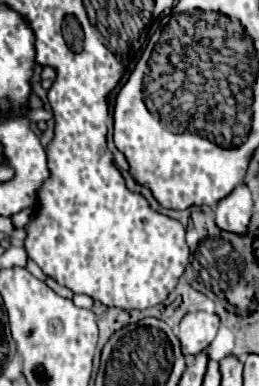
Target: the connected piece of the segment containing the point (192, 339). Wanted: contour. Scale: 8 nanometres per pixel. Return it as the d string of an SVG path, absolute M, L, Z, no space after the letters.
M194 311L188 313L178 327L178 339L184 355L198 355L204 351L216 337L220 327L220 317L216 313Z

